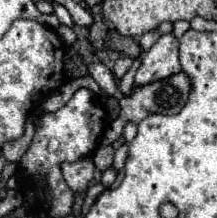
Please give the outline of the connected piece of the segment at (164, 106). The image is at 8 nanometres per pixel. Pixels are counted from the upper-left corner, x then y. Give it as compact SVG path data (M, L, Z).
M179 71L163 81L155 81L155 83L149 83L145 87L133 87L133 93L129 97L123 97L121 99L121 113L119 117L105 129L103 137L101 137L101 143L99 147L103 145L111 145L115 139L119 139L121 131L123 131L123 125L127 121L133 121L133 123L141 123L147 115L151 113L163 113L163 115L173 115L173 113L179 113L183 109L183 105L187 103L189 99L189 93L191 93L191 81L187 77L187 73Z

